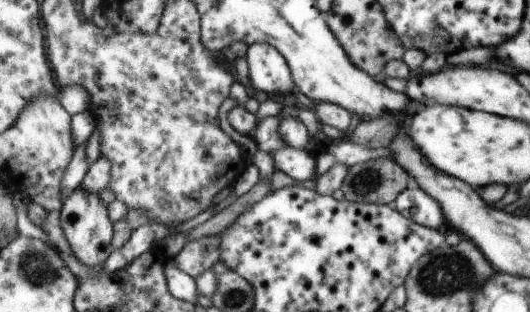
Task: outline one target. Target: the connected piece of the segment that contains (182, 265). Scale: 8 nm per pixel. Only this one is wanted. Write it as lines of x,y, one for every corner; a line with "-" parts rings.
220,234
186,243
176,256
170,257
169,261
179,271
195,278
198,273
211,269
218,261
218,249
214,245
218,245

